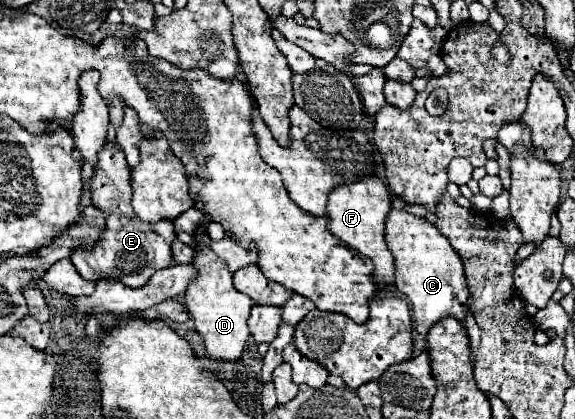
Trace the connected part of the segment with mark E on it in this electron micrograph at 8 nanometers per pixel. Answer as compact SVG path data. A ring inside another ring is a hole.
M115 142L105 144L99 150L95 172L91 178L91 202L95 208L103 210L107 216L107 228L103 232L103 240L95 244L95 248L75 248L71 254L71 262L75 264L77 272L87 280L117 280L125 286L139 288L147 284L153 272L159 268L167 268L173 264L171 258L171 242L175 240L175 230L171 224L171 234L163 232L157 234L157 224L147 224L135 216L131 208L131 180L129 180L129 166L123 156L123 150L117 148Z

